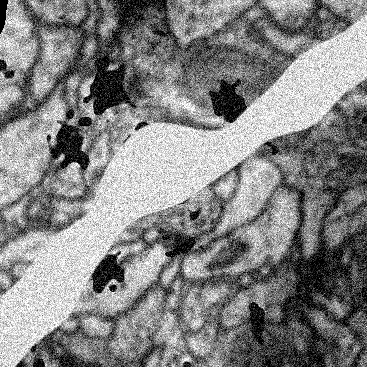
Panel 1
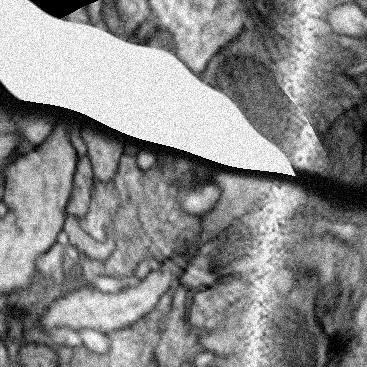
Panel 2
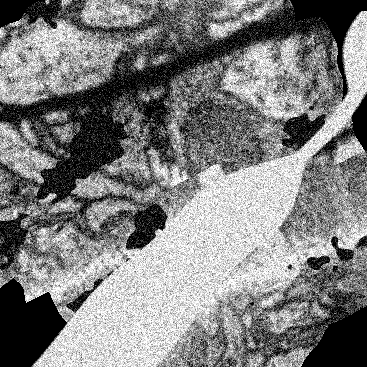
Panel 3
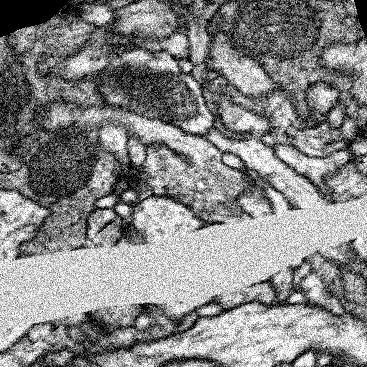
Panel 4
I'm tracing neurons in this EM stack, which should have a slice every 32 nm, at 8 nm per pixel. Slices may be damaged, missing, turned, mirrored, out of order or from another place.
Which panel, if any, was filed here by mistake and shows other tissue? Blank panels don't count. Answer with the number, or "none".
none

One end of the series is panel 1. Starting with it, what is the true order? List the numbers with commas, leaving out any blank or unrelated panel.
1, 2, 3, 4

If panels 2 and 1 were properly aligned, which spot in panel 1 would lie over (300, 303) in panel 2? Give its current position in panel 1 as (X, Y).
(291, 338)

